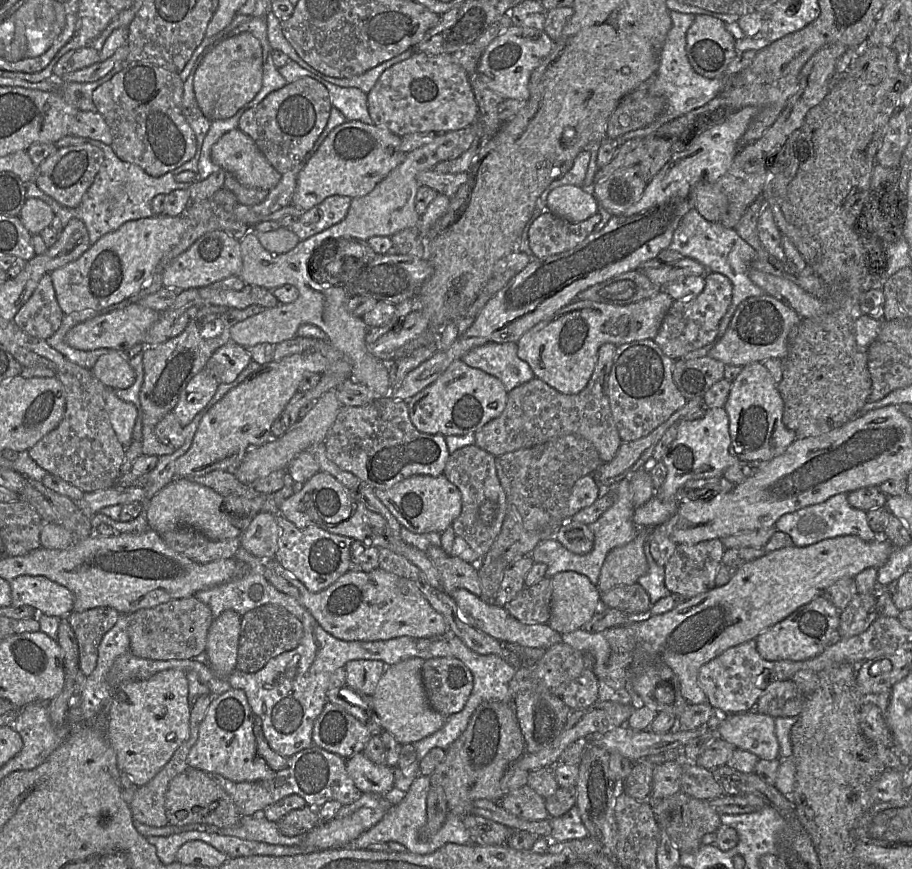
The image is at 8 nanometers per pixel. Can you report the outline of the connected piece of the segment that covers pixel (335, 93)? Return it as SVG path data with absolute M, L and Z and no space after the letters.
M325 80L321 82L331 93L332 105L339 109L347 121L359 121L364 124L373 124L373 121L368 113L366 93L358 88L339 87Z

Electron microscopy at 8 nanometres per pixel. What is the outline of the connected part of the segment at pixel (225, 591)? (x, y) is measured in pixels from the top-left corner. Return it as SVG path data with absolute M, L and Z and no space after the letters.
M239 546L233 558L247 565L245 574L217 586L200 590L193 595L193 597L209 606L214 619L226 610L235 611L242 617L247 612L263 605L278 605L290 614L301 617L301 612L305 611L305 607L297 599L277 590L267 581L263 575L264 562L261 559L253 556L241 546Z

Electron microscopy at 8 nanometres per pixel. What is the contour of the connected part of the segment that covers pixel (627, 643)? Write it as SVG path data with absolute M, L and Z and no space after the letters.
M844 535L799 547L793 545L778 549L745 563L731 580L723 586L689 598L672 610L660 615L632 617L630 622L608 628L601 632L575 630L562 635L562 642L581 652L589 652L594 657L593 673L614 689L628 687L628 669L634 652L645 651L651 657L659 657L677 676L681 694L689 704L702 704L706 696L698 684L698 672L702 665L717 657L725 650L756 639L767 628L784 620L799 607L809 603L835 581L843 577L855 577L866 568L880 568L894 550L886 538L868 542L856 535Z

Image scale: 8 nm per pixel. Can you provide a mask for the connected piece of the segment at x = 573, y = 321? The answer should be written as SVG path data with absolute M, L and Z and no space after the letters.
M661 290L658 294L646 298L628 305L612 305L606 303L599 303L590 300L574 300L570 304L561 308L556 314L550 317L547 320L544 320L529 331L527 331L517 342L517 356L525 361L530 368L532 369L534 376L540 380L543 380L545 383L556 389L557 391L563 394L576 394L582 391L588 384L589 379L594 371L595 365L598 359L598 350L601 345L605 343L613 343L616 346L620 346L625 343L630 343L633 341L643 340L643 339L654 339L660 329L660 326L666 316L668 310L672 306L674 300L667 294L665 291Z

